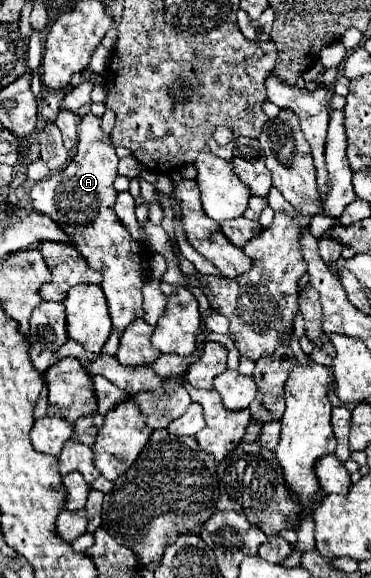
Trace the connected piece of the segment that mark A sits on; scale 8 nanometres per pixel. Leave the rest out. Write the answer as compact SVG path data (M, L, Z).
M87 113L81 119L81 123L79 123L79 143L77 143L77 153L75 153L73 161L63 171L53 173L53 175L45 177L43 181L37 181L31 189L31 193L29 193L29 199L31 199L31 207L35 211L55 219L55 223L59 223L59 227L63 227L63 233L73 241L73 245L87 259L87 263L93 269L101 271L101 275L103 275L101 289L107 297L113 329L123 331L135 319L145 317L141 289L143 289L145 281L149 281L149 273L151 273L149 271L149 259L147 259L149 247L147 247L145 241L135 241L131 237L131 233L127 231L127 227L115 215L113 207L115 207L117 191L113 187L113 181L117 177L117 155L115 155L115 147L113 147L109 135L105 135L99 125L101 125L101 119L95 117L93 113Z

